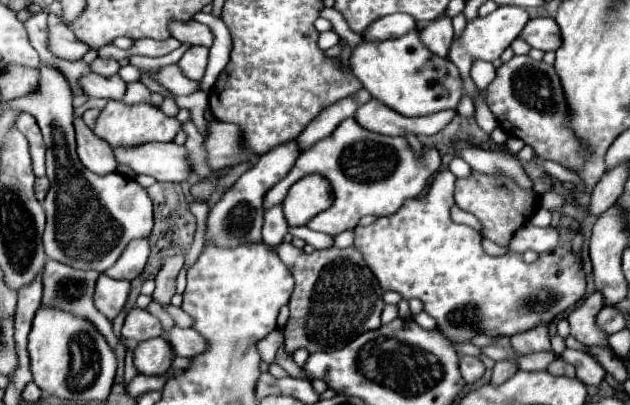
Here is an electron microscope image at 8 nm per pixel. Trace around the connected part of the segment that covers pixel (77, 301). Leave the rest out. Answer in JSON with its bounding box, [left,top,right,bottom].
[42,259,118,345]

